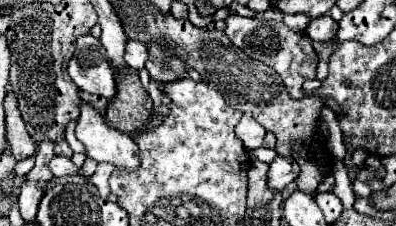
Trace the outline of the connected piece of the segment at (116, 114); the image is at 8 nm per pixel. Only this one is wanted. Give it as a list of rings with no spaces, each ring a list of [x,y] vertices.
[[[130,67],[126,71],[116,71],[116,81],[118,95],[108,101],[106,119],[124,133],[142,131],[152,117],[152,99],[148,91],[142,87],[138,73]]]

